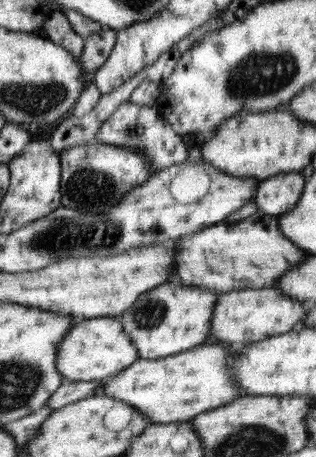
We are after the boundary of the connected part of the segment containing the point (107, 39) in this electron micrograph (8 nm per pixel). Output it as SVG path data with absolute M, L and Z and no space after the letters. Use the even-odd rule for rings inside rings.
M104 27L102 32L96 32L86 38L84 53L81 55L82 68L90 70L91 73L98 71L109 55L117 39L117 31Z

